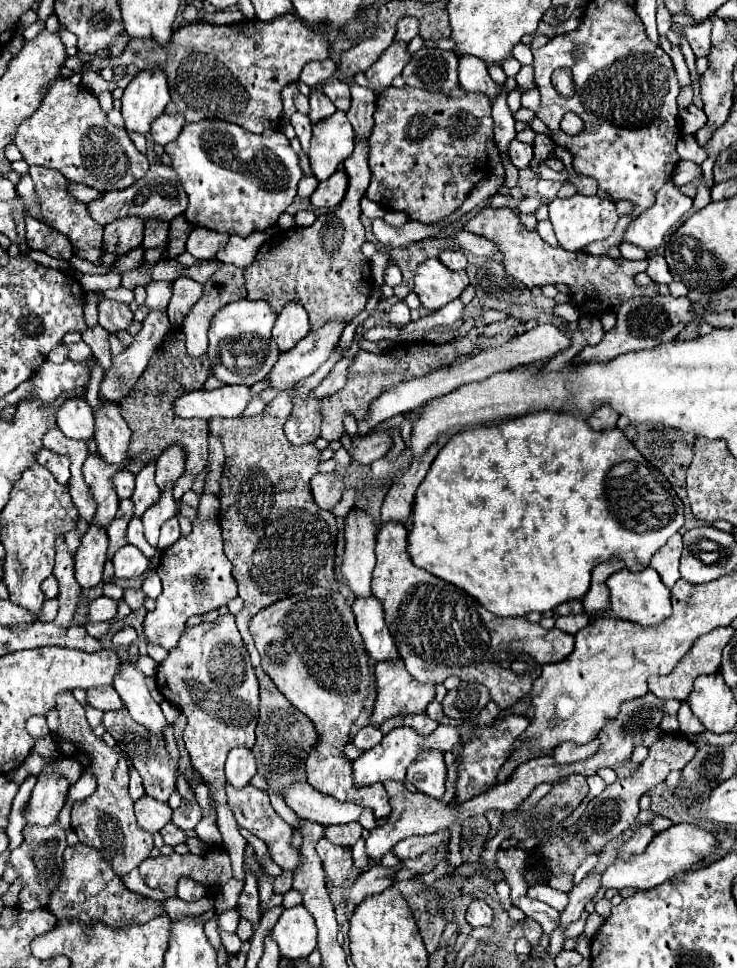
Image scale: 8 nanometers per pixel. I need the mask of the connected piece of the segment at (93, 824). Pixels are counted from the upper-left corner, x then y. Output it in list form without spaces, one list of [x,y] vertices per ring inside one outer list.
[[[70,691],[60,693],[56,703],[60,713],[60,727],[56,733],[56,741],[60,745],[62,755],[76,759],[98,781],[98,789],[90,797],[74,805],[72,829],[78,835],[80,843],[98,849],[110,861],[114,871],[120,877],[124,877],[134,867],[138,867],[154,847],[152,835],[142,827],[138,827],[134,817],[134,801],[128,793],[128,761],[124,755],[116,753],[112,747],[108,747],[102,739],[98,739],[92,733],[92,727],[88,725],[84,715],[84,707],[74,699]]]

